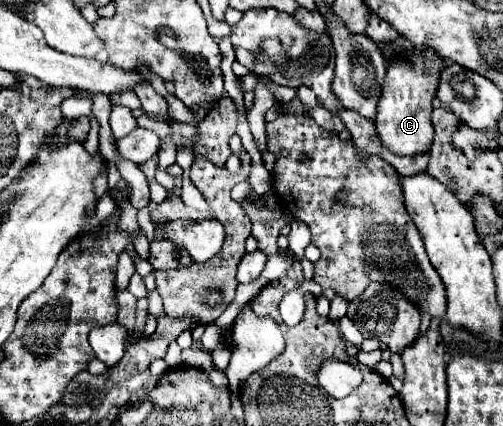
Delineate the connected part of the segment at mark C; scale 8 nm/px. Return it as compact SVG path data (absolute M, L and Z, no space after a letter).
M411 51L411 63L395 59L387 67L387 77L383 81L383 93L377 105L375 127L377 135L391 153L399 157L417 157L421 153L429 153L433 145L433 123L431 123L431 99L435 97L439 71L443 67L443 59L435 51Z

